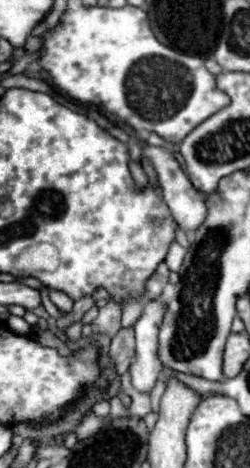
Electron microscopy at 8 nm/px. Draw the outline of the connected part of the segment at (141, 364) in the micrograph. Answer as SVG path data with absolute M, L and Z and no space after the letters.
M154 299L144 305L142 315L134 323L136 361L132 363L130 373L132 373L132 385L138 391L152 391L152 387L158 381L160 369L164 369L160 361L156 361L156 341L164 313L166 313L166 303L162 299Z

